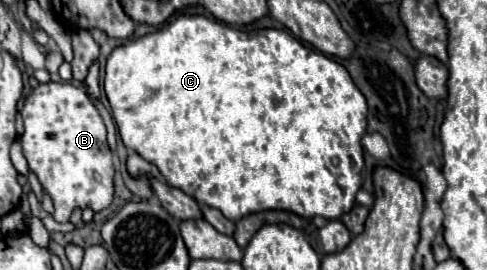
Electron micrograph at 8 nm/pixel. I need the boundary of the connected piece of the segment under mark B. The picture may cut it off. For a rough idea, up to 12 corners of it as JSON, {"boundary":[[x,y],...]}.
{"boundary":[[65,81],[21,109],[23,155],[55,205],[107,209],[115,195],[105,123]]}

